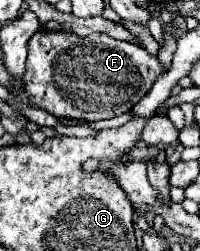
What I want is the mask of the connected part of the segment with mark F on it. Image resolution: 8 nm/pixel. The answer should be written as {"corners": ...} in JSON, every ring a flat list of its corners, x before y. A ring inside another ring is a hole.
{"corners":[[39,30,29,40,23,90,27,90,31,104,55,118,95,122,131,110,161,74,159,58,141,46,119,42,107,34,81,38,67,30]]}

